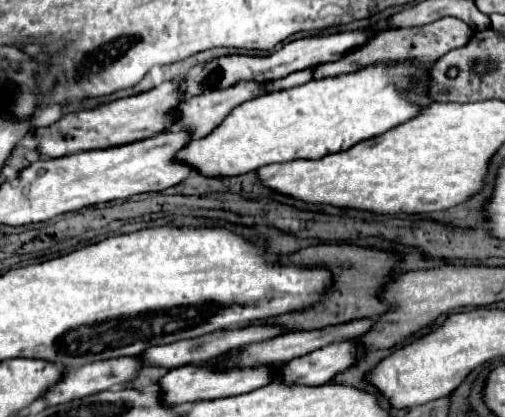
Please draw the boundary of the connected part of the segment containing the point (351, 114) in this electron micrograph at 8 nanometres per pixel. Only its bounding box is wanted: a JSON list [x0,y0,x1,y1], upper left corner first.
[175,66,423,178]

